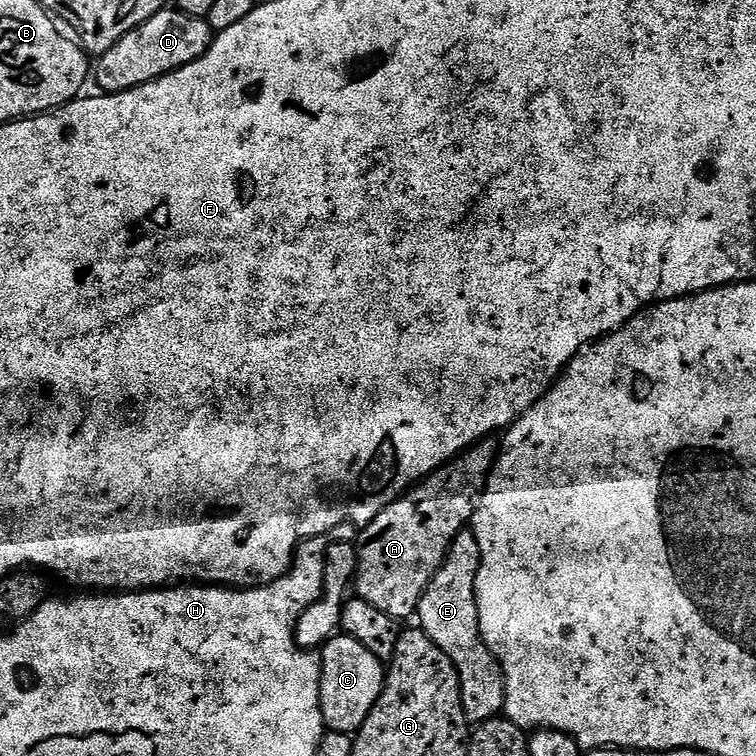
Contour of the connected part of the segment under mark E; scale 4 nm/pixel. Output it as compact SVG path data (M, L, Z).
M470 530L460 532L448 548L444 565L434 574L430 586L422 594L418 624L424 633L454 662L460 679L460 697L469 725L497 719L504 711L504 671L496 655L486 646L478 626L476 579L480 569L478 542Z

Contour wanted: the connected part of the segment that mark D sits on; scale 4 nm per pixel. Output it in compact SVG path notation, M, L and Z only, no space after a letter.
M178 10L155 12L146 22L127 32L94 60L94 84L101 93L125 92L162 78L190 62L200 60L211 46L214 33L207 20L191 20Z

